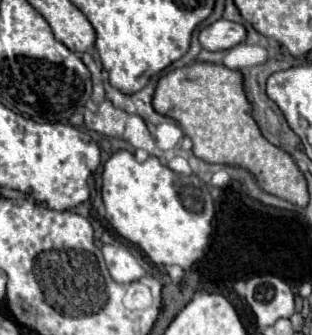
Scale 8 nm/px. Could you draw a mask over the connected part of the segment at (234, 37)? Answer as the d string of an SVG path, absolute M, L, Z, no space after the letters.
M218 19L200 31L200 43L206 51L224 51L246 39L246 29L240 23Z

